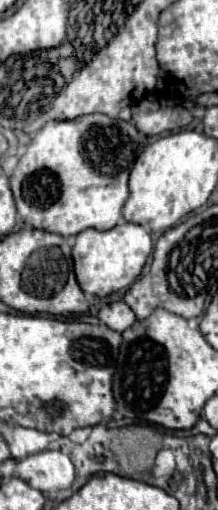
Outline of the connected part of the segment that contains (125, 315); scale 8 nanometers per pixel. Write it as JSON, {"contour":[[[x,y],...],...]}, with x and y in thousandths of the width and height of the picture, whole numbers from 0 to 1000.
{"contour":[[[509,592],[509,596],[482,596],[463,608],[454,608],[454,627],[472,635],[491,635],[509,647],[528,651],[564,651],[583,647],[628,624],[610,616],[610,608],[573,596],[573,592]]]}

